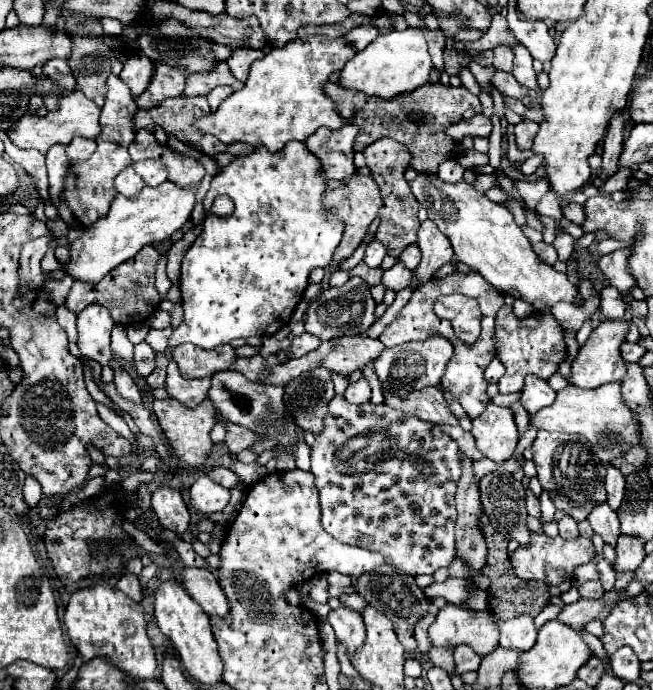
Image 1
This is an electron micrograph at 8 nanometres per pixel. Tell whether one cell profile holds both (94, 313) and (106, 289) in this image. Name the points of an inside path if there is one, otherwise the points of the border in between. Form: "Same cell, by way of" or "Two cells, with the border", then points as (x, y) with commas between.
Two cells, with the border (78, 315), (89, 304), (102, 304), (109, 310), (116, 324)

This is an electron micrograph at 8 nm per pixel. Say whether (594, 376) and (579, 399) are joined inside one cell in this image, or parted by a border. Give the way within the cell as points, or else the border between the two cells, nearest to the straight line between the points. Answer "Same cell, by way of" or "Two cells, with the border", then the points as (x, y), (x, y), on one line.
Two cells, with the border (570, 383), (582, 389), (597, 389), (599, 386), (605, 385), (607, 382), (622, 381)

